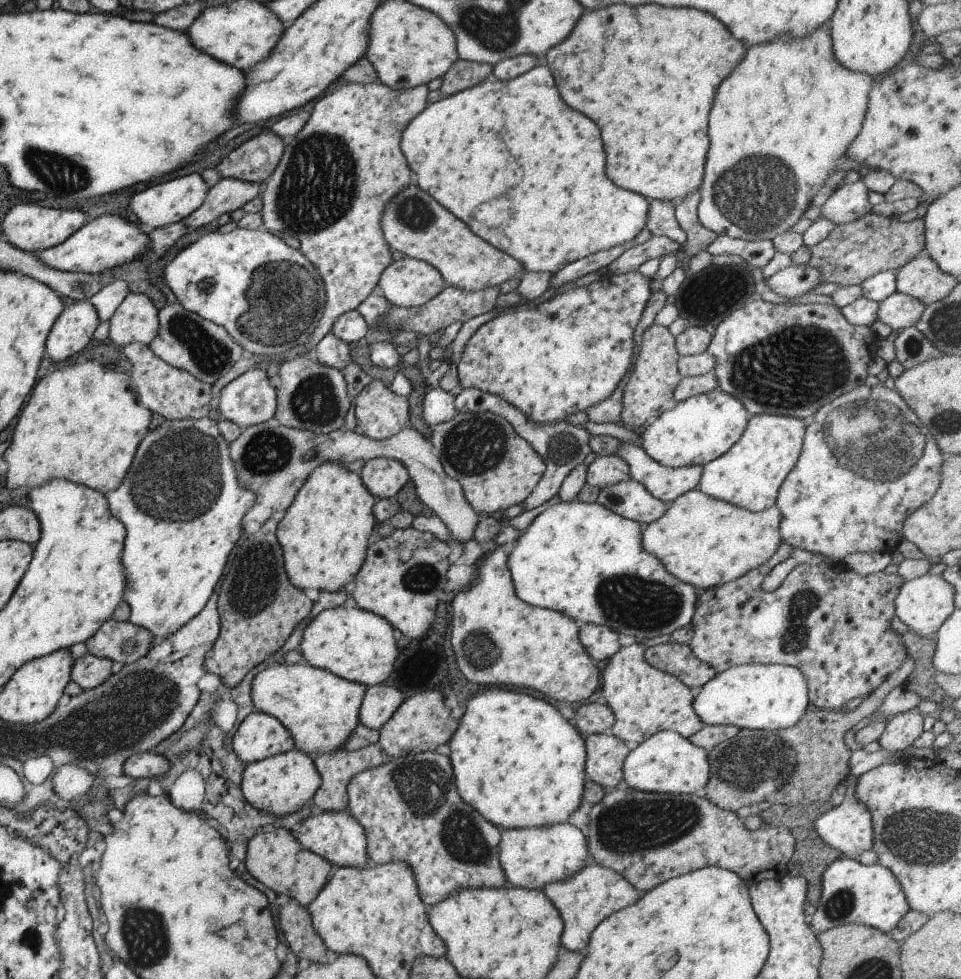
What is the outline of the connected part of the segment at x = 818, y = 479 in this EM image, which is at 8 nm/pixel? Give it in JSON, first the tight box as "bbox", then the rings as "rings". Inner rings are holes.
{"bbox":[775,385,943,560],"rings":[[[859,385],[857,388],[842,394],[830,403],[824,404],[813,416],[813,422],[806,426],[803,437],[803,452],[800,451],[797,462],[783,479],[781,488],[777,491],[775,505],[781,510],[781,520],[779,523],[779,534],[783,543],[797,547],[815,554],[823,554],[833,560],[840,560],[853,553],[889,553],[895,549],[897,542],[901,540],[903,521],[915,512],[919,506],[923,506],[937,490],[939,486],[939,470],[943,464],[943,458],[935,446],[935,440],[931,432],[919,422],[917,415],[912,412],[908,404],[900,398],[900,394],[894,389],[885,390],[889,396],[873,396],[875,388],[866,385]]]}

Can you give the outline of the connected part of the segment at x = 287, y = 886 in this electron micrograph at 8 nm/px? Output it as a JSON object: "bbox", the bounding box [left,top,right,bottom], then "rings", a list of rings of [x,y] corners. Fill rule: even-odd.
{"bbox":[243,828,329,908],"rings":[[[260,828],[248,840],[244,856],[243,869],[259,880],[265,887],[280,895],[295,899],[303,908],[318,895],[319,890],[329,880],[329,864],[324,858],[305,850],[297,838],[287,830],[278,828]]]}

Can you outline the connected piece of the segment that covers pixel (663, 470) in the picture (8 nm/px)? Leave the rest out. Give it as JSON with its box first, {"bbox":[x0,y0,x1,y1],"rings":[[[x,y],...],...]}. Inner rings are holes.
{"bbox":[613,442,702,506],"rings":[[[620,442],[618,451],[613,455],[619,455],[628,464],[631,479],[640,482],[651,496],[662,500],[668,506],[678,496],[698,486],[702,471],[701,465],[689,465],[681,468],[663,466],[656,463],[642,448],[623,442]]]}

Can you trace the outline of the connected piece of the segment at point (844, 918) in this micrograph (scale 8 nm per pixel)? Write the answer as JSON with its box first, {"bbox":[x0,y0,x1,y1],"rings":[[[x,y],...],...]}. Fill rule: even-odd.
{"bbox":[809,856,909,935],"rings":[[[841,856],[823,870],[821,896],[809,924],[816,935],[847,923],[872,926],[889,934],[909,910],[902,884],[887,867],[877,862],[863,865],[855,858]]]}

